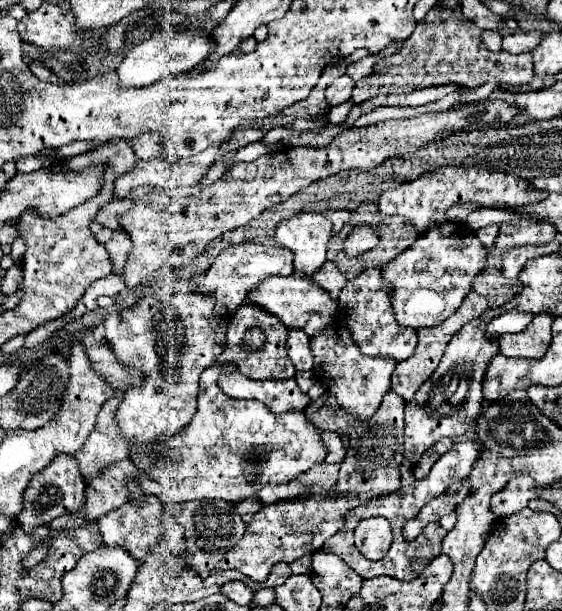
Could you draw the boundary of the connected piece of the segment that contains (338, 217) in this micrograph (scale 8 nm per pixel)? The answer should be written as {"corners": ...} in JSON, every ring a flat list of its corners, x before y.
{"corners":[[330,209,330,213,324,213,330,221,332,221,332,225,334,225,334,233,338,231,338,229,342,229,342,225,350,219,350,211,338,211,338,209]]}

